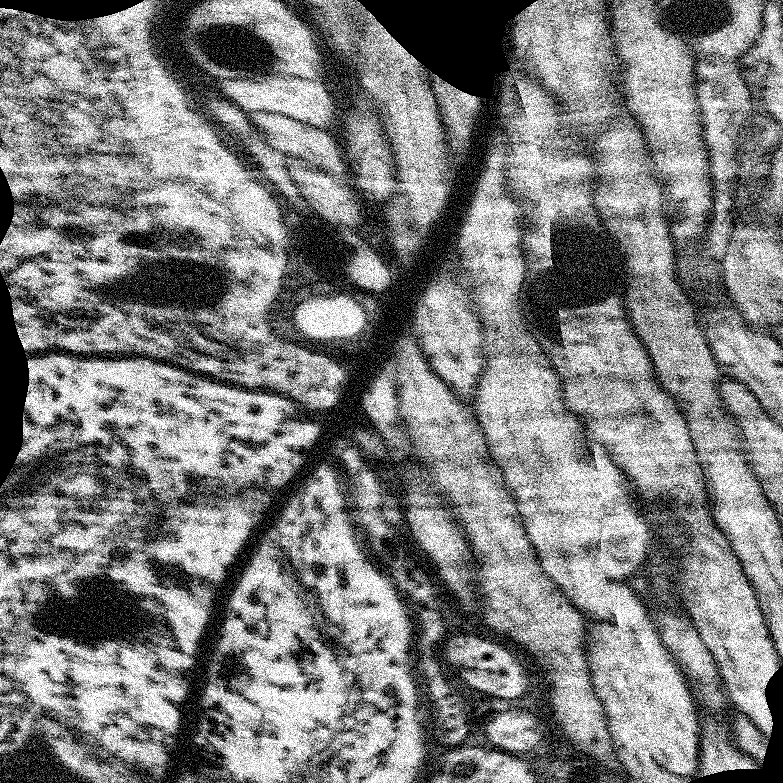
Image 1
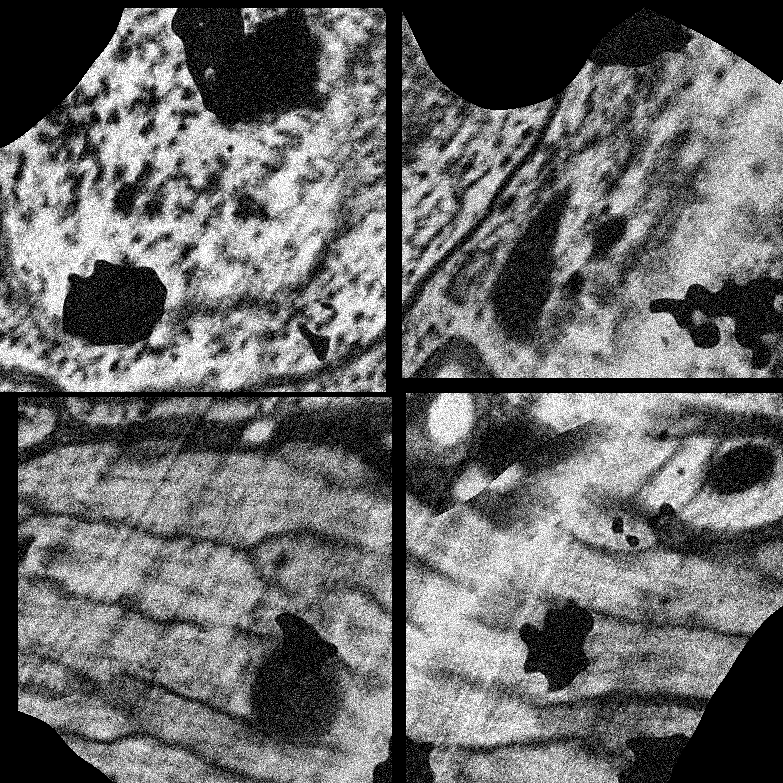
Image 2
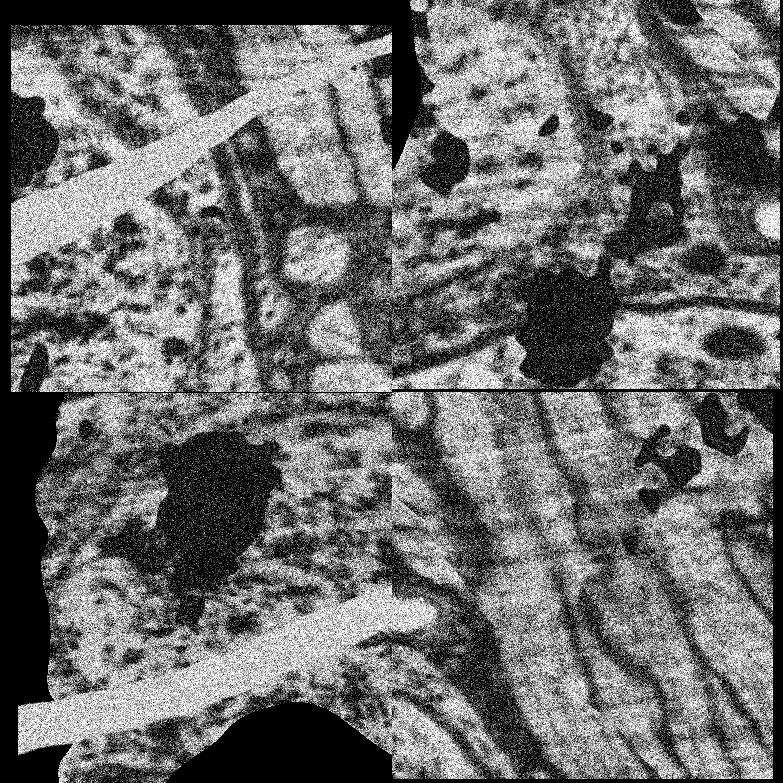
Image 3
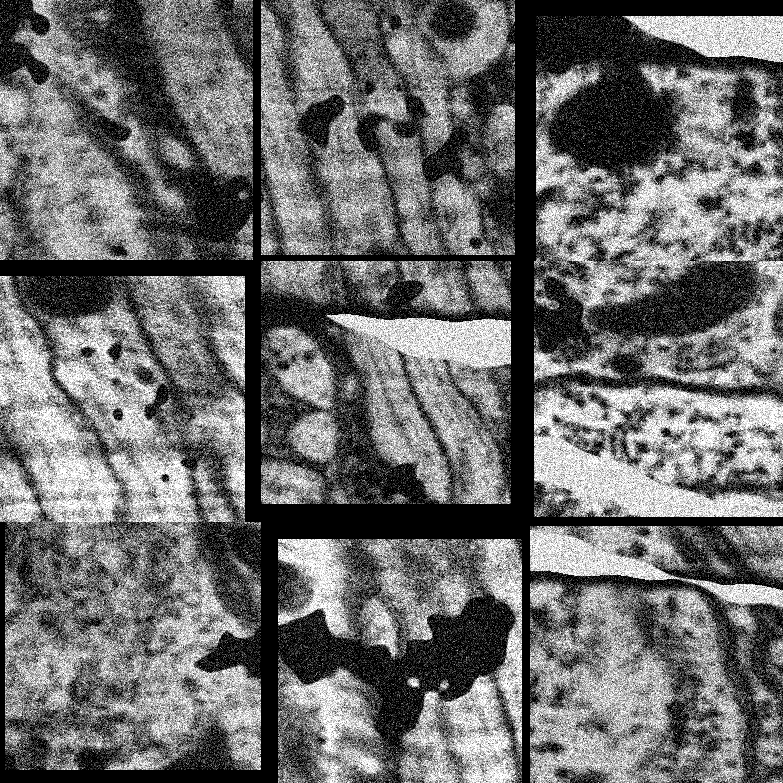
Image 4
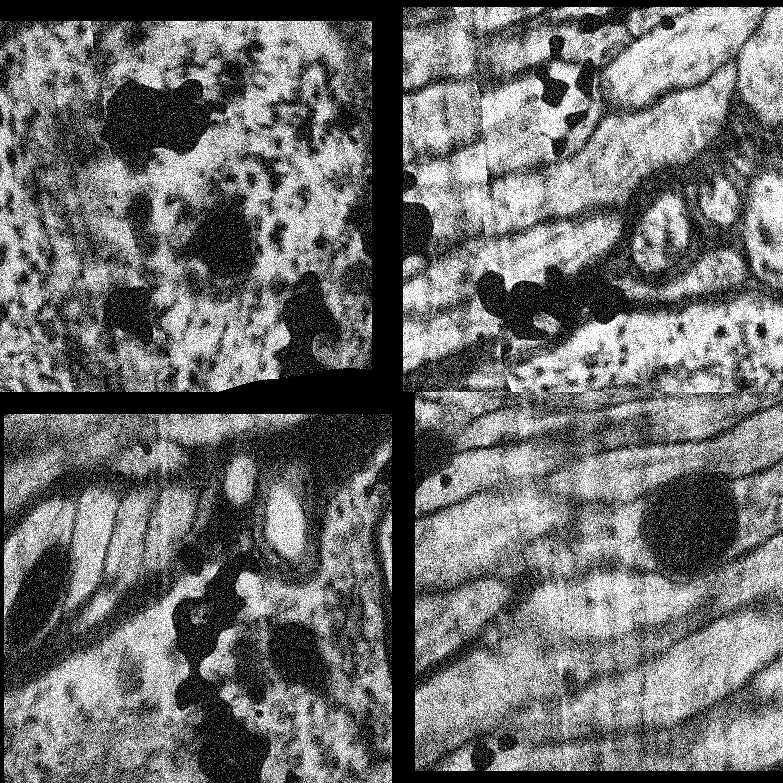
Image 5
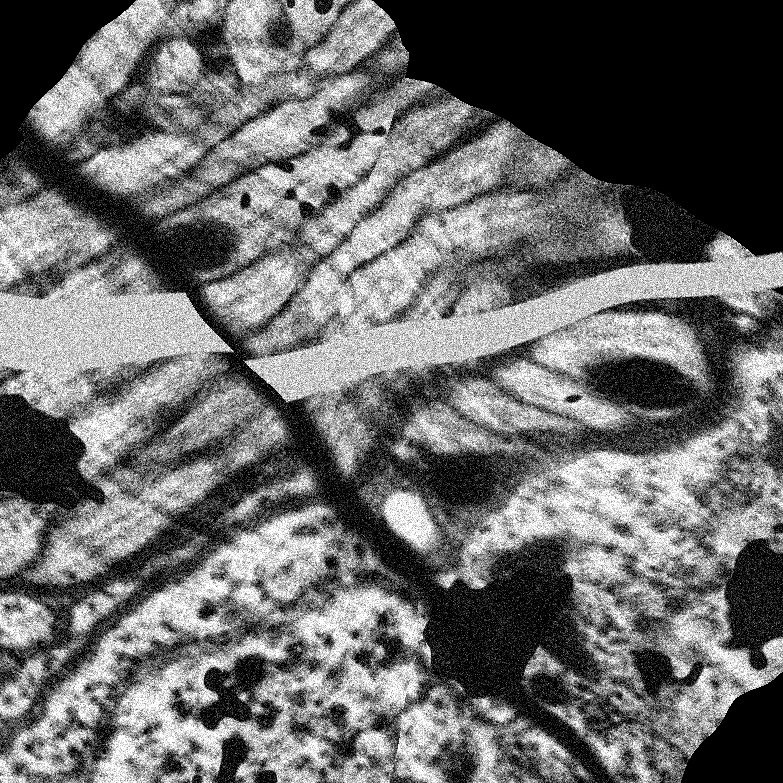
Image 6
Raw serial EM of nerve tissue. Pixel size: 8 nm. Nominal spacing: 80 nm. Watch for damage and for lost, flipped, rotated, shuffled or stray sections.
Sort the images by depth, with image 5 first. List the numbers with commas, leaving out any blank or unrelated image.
5, 1, 2, 4, 6, 3

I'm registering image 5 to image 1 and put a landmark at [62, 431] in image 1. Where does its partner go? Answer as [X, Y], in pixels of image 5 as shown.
[43, 357]

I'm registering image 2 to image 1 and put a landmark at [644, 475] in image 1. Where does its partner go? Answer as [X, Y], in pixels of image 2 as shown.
[52, 611]

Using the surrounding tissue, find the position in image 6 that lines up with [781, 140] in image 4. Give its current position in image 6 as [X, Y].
[293, 757]

